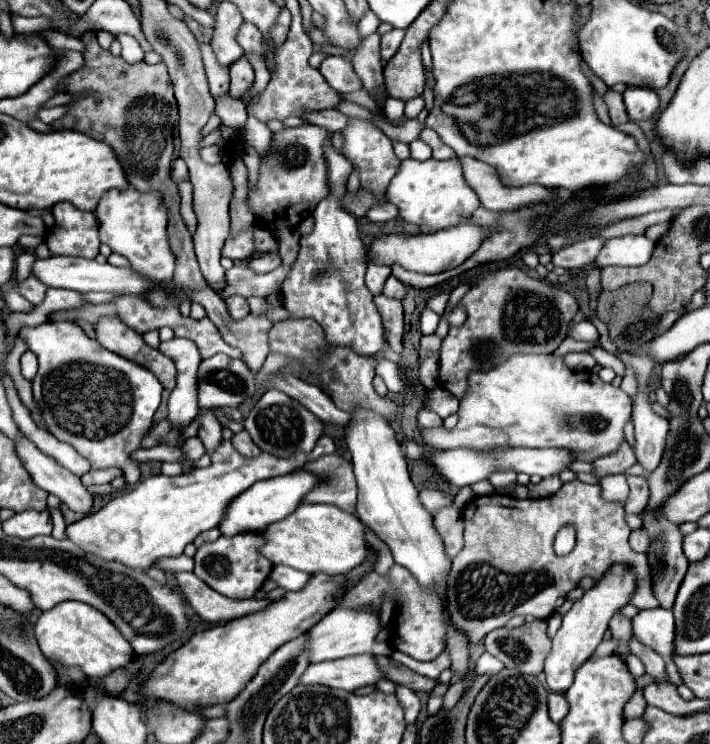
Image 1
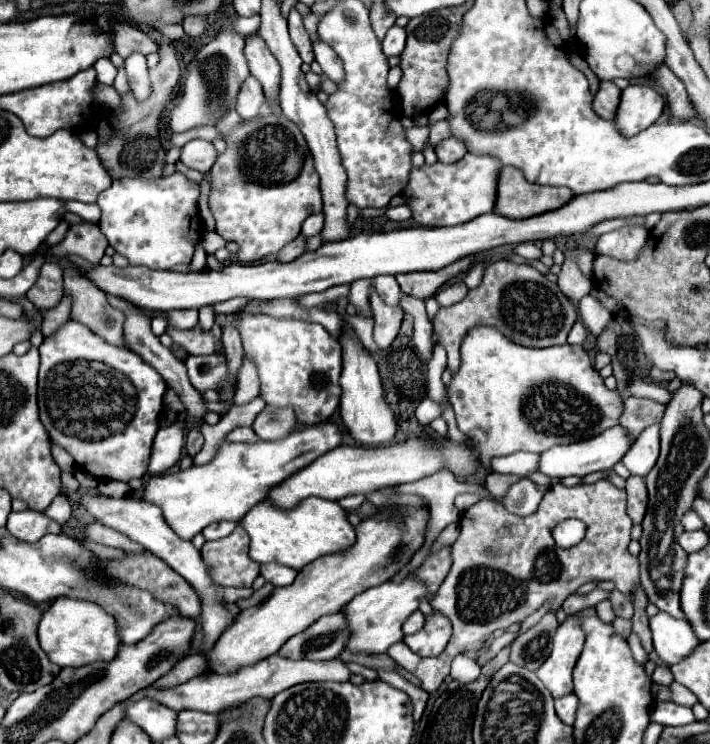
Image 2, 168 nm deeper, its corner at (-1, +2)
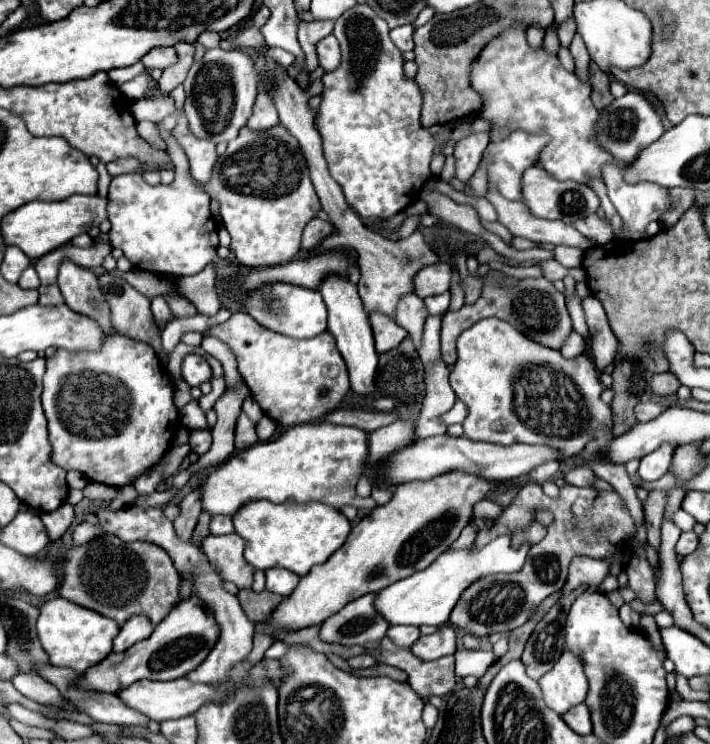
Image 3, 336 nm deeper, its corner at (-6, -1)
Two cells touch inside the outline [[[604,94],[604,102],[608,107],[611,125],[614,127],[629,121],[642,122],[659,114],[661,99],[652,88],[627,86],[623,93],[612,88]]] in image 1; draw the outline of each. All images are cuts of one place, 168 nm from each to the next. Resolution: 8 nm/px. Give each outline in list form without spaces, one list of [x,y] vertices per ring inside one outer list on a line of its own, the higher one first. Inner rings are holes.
[[[627,86],[623,101],[629,121],[642,122],[659,114],[661,99],[652,88]]]
[[[612,88],[607,89],[605,93],[603,99],[608,107],[610,120],[612,120],[611,125],[617,127],[620,126],[620,124],[628,123],[629,116],[623,101],[623,93],[615,92]]]

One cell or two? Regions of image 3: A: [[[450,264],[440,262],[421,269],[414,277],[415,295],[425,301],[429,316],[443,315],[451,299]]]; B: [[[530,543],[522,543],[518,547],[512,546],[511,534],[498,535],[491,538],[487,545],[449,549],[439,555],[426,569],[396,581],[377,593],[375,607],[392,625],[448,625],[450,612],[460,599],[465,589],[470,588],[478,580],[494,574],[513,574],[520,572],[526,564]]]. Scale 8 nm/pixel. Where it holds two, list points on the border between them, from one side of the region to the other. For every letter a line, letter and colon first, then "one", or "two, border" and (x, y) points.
A: two, border (449, 290), (430, 294), (422, 299)
B: one

